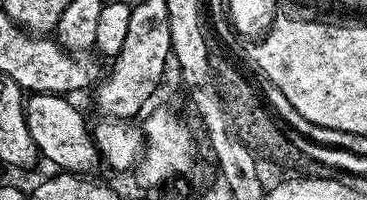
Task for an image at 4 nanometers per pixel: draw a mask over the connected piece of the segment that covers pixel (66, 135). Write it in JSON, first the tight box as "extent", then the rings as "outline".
{"extent":[25,93,100,176],"outline":[[[31,93],[25,99],[26,123],[28,132],[32,132],[32,140],[43,159],[58,166],[59,171],[77,174],[79,176],[90,172],[90,169],[100,162],[98,143],[94,141],[91,127],[86,126],[86,118],[73,106],[69,97],[60,94]]]}

